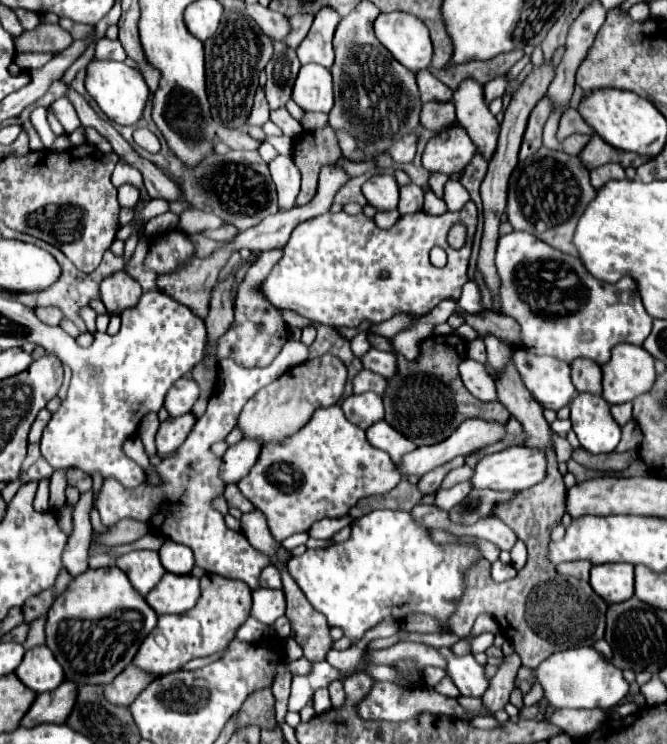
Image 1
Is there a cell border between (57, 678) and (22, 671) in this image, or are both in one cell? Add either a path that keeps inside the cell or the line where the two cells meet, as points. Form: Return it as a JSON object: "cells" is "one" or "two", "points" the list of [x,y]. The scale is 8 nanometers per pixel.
{"cells":"one","points":[[57,673],[33,669]]}

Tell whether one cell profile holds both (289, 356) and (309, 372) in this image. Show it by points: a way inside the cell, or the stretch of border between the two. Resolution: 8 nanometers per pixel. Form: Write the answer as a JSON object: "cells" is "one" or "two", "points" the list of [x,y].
{"cells":"two","points":[[239,418],[245,404],[257,392],[278,380],[285,372],[304,364],[308,359]]}

